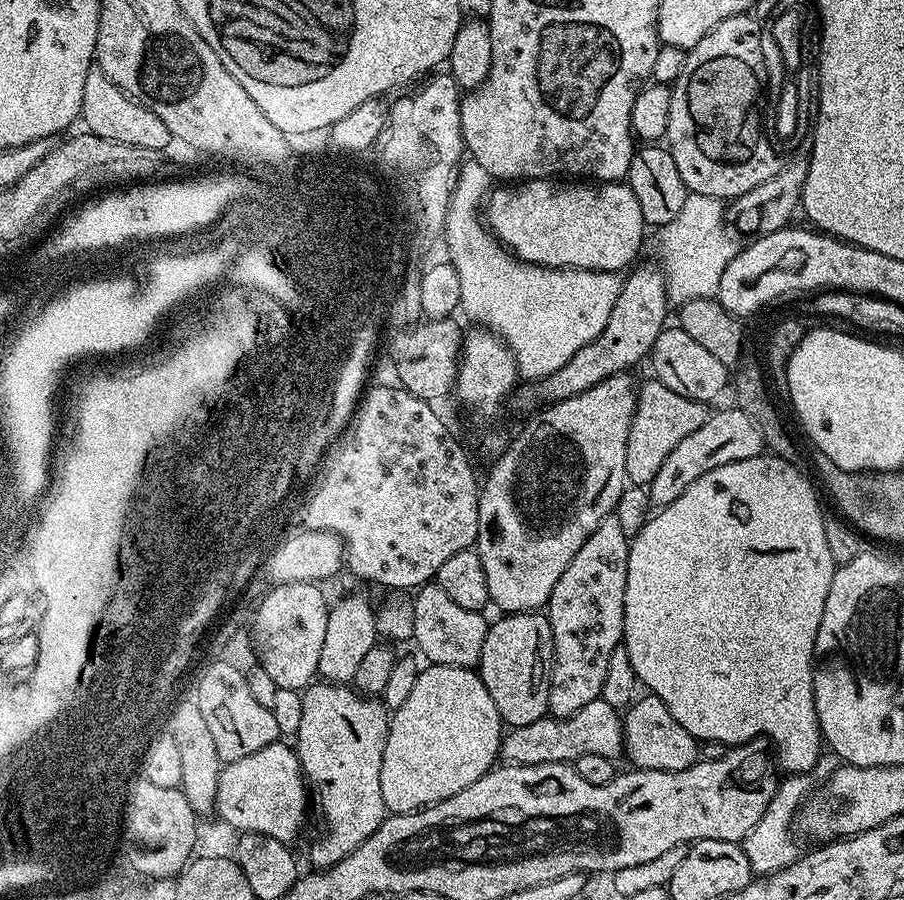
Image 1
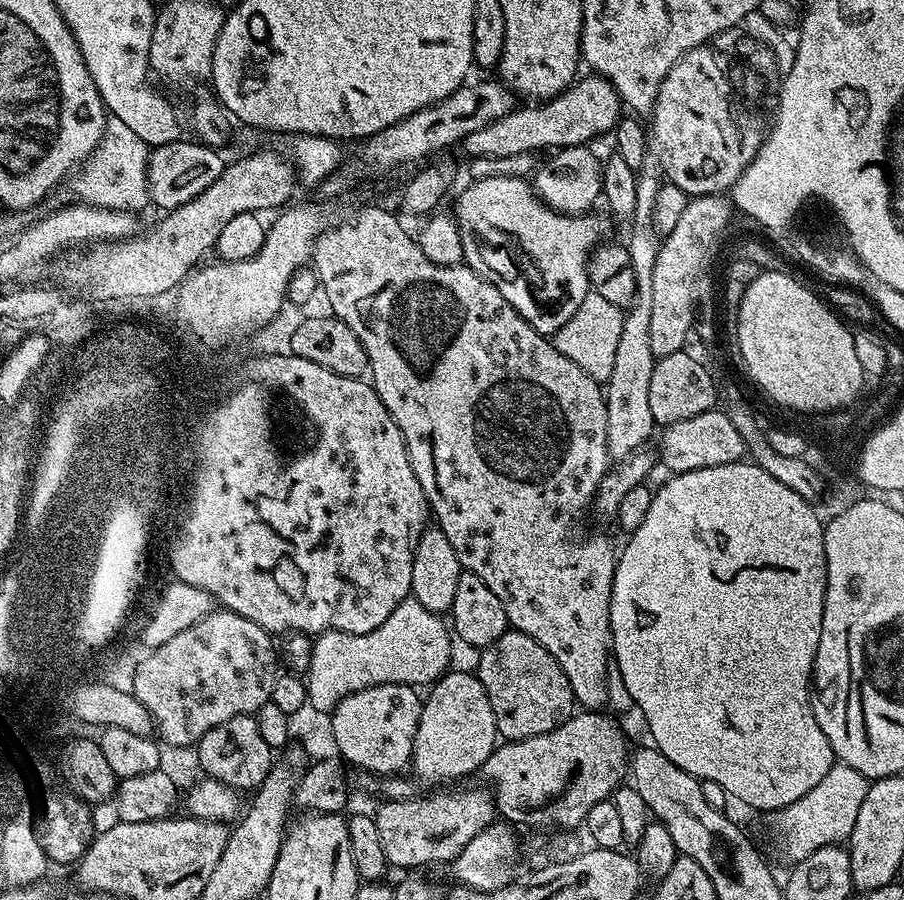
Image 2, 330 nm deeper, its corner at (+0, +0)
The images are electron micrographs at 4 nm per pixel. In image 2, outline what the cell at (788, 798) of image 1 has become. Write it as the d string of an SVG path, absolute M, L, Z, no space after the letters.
M833 763L826 777L813 790L771 815L770 832L777 852L790 864L795 864L804 861L822 846L845 843L853 832L869 783L868 777L853 767Z

